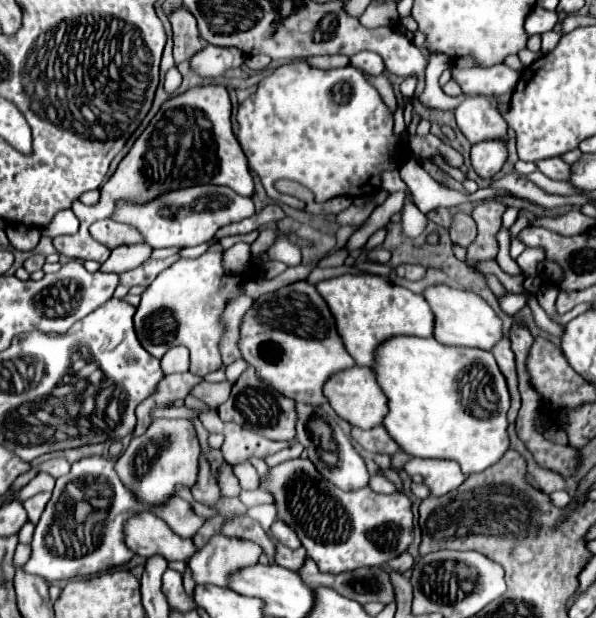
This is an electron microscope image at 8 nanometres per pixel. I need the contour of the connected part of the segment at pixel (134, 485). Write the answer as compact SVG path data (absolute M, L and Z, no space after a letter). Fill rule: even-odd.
M157 419L155 423L149 425L145 435L131 439L127 451L121 453L121 457L117 459L115 469L123 479L125 487L131 487L137 499L141 499L145 507L149 507L163 503L169 495L173 495L177 483L183 483L187 487L195 483L199 453L201 453L199 439L189 419ZM147 445L155 447L155 451L151 451L153 455L145 451Z

